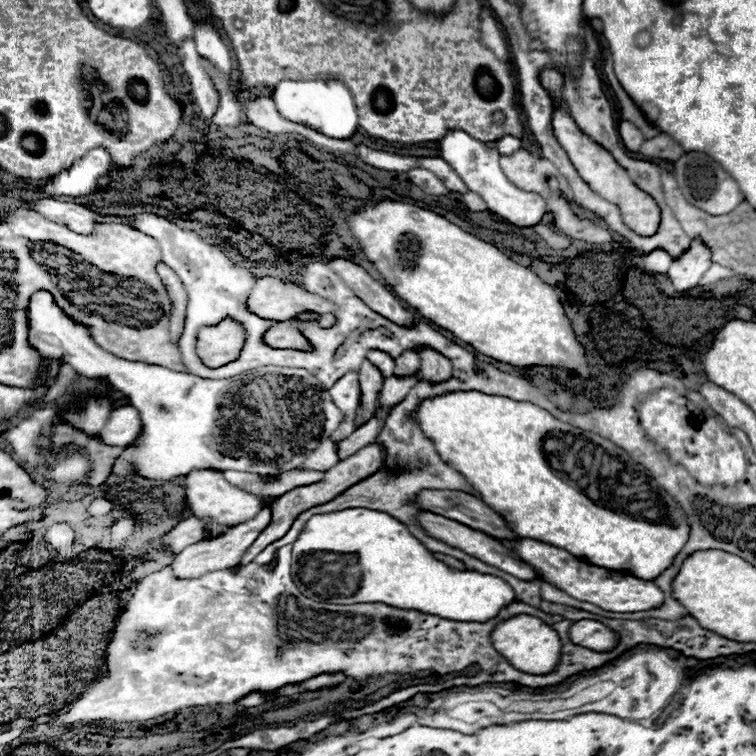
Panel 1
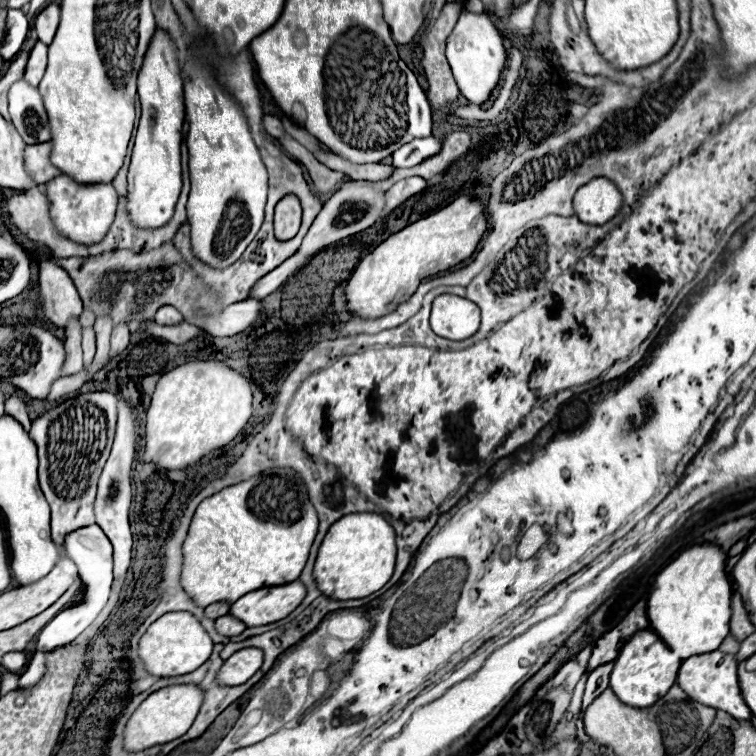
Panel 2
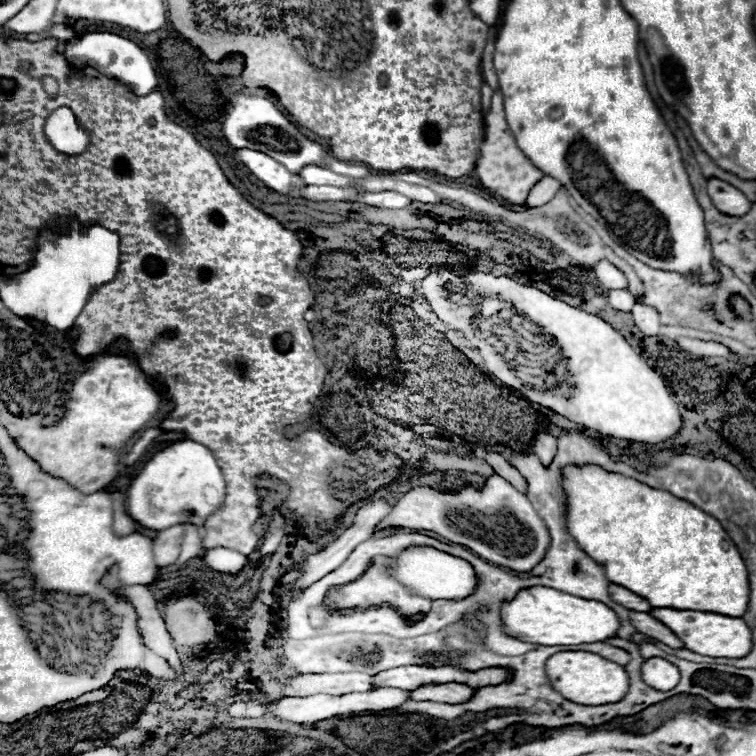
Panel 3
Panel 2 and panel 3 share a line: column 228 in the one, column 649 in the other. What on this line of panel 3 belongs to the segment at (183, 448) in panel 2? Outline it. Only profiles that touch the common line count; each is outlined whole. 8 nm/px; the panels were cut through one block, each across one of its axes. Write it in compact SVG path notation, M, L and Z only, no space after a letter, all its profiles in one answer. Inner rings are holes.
M432 266L428 276L440 280L444 288L460 292L460 296L464 296L464 288L492 292L492 296L500 296L500 300L508 300L512 308L520 308L522 316L528 316L532 324L540 324L544 332L552 332L552 340L556 340L556 356L552 356L552 364L544 360L540 368L528 368L526 380L532 380L532 388L516 384L516 390L528 400L614 438L656 444L678 432L682 418L666 392L664 380L632 350L624 336L602 318L562 300L554 300L534 286L518 284L508 276L494 276L482 270L458 274L446 266Z

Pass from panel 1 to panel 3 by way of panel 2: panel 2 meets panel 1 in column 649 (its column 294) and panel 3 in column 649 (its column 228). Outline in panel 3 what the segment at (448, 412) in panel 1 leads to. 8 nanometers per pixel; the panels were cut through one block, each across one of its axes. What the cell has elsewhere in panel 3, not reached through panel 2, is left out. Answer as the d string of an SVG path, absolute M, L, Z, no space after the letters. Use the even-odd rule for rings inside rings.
M596 464L566 466L562 488L568 498L566 528L576 544L604 566L606 576L614 584L624 584L630 592L644 596L652 606L676 608L676 610L700 610L724 616L742 616L748 606L748 570L746 564L722 528L722 524L696 508L694 504L672 496L670 492L650 488L624 474L608 472Z

